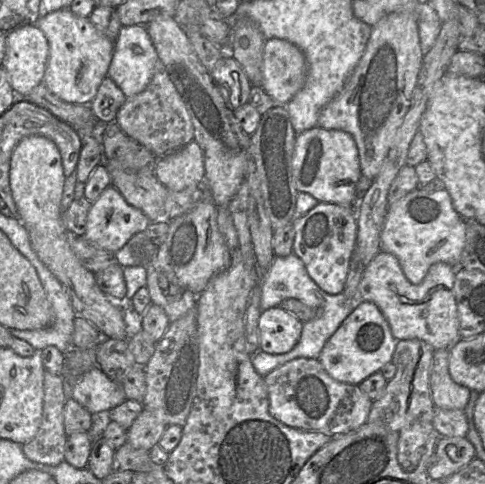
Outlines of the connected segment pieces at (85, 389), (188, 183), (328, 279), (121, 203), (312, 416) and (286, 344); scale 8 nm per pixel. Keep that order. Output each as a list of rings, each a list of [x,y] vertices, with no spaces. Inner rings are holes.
[[[95,366],[81,377],[71,380],[70,396],[90,413],[111,410],[126,400],[120,384],[111,380],[99,367]]]
[[[191,141],[172,153],[158,157],[154,174],[171,191],[204,187],[203,151],[195,141]]]
[[[319,202],[305,215],[295,217],[292,224],[295,230],[293,253],[303,261],[309,276],[327,294],[342,293],[356,247],[357,220],[353,209]]]
[[[110,185],[92,202],[87,215],[85,234],[82,237],[106,251],[116,253],[133,235],[145,231],[150,223],[141,210],[128,204],[122,194]]]
[[[296,358],[263,377],[269,399],[269,413],[286,426],[302,431],[318,431],[335,437],[367,422],[372,400],[358,385],[331,378],[317,359]]]
[[[280,306],[261,312],[258,320],[259,351],[284,354],[300,339],[303,323]]]

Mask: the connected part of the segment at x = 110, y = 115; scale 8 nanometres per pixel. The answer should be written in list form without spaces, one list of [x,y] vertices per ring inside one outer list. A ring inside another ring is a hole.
[[[106,76],[89,105],[99,123],[109,123],[115,122],[117,112],[126,99],[121,89]]]

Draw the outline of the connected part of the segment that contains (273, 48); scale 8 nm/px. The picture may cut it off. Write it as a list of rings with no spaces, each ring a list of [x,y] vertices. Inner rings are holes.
[[[284,39],[266,40],[261,87],[277,104],[286,106],[300,91],[306,72],[306,58],[299,47]]]

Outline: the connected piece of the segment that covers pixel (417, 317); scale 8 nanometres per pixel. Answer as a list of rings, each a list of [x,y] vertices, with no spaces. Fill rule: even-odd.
[[[385,250],[380,252],[366,266],[358,285],[359,300],[373,303],[387,321],[395,340],[419,339],[434,350],[450,349],[458,341],[459,315],[454,295],[456,268],[445,262],[433,264],[423,281],[414,285],[405,277],[399,260]],[[394,285],[397,292],[391,289]],[[399,293],[412,300],[412,304],[400,301]]]

